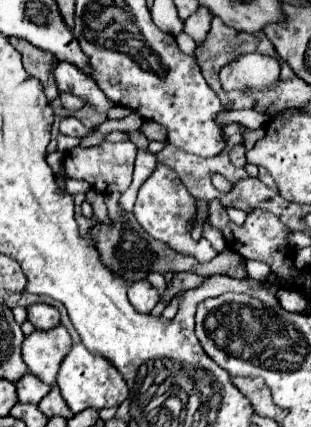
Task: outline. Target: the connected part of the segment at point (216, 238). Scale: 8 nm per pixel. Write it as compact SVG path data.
M204 222L204 232L202 232L202 236L204 236L204 238L208 238L208 240L212 242L212 246L214 246L214 250L216 250L216 252L224 252L224 250L228 248L228 246L226 246L224 236L222 236L216 228L208 226L208 222Z

